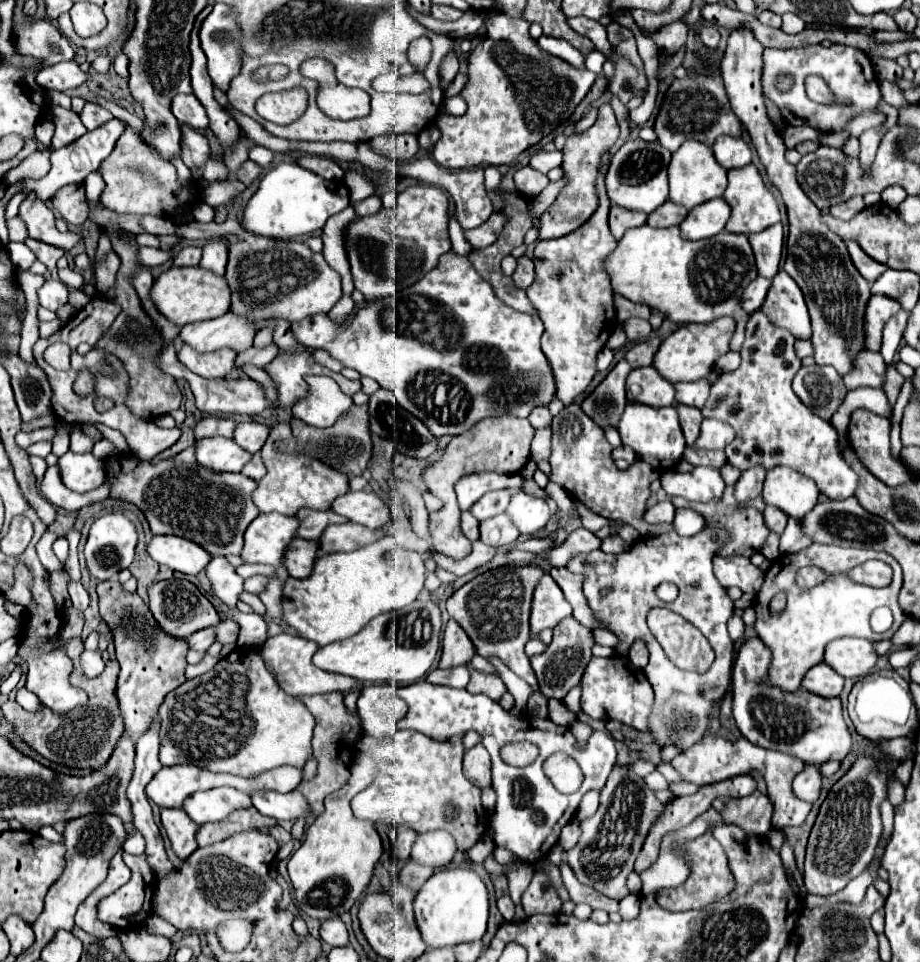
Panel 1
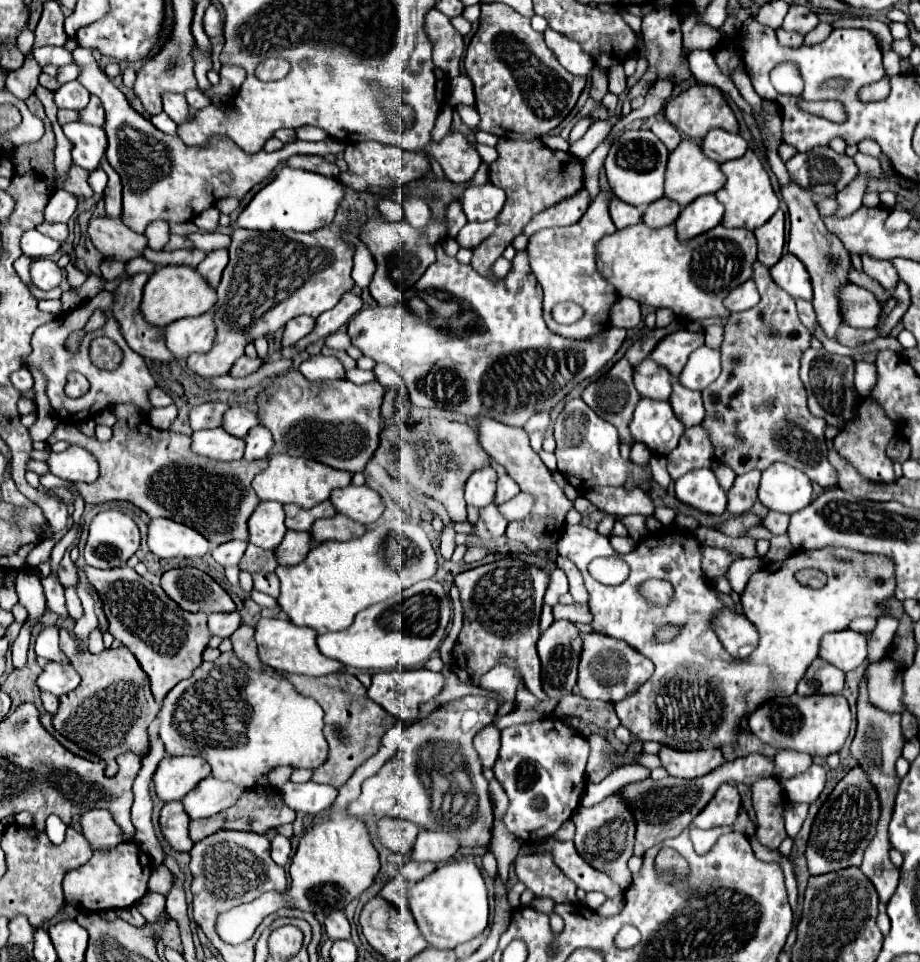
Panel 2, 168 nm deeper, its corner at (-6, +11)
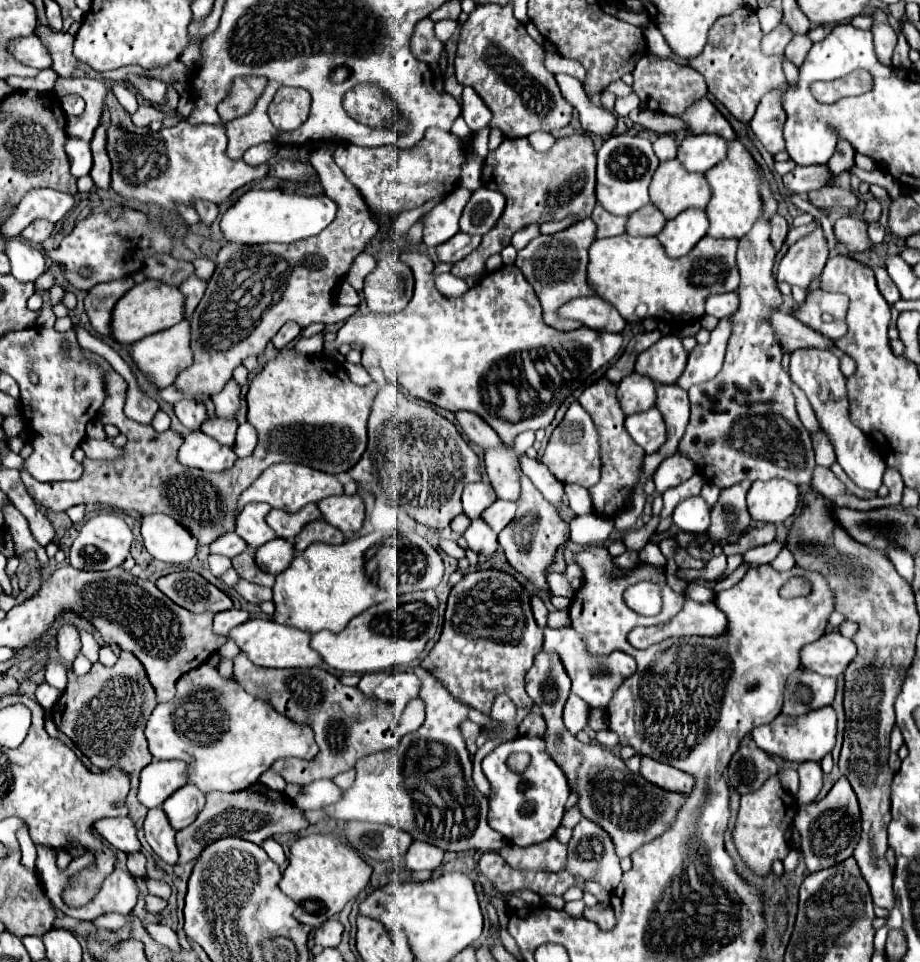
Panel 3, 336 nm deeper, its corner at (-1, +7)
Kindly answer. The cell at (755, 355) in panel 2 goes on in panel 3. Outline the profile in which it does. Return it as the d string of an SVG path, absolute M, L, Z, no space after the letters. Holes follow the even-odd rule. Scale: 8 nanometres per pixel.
M757 166L757 174L761 180L761 202L763 210L757 218L755 226L739 240L737 250L737 266L741 272L741 284L739 284L739 300L741 306L733 314L733 334L729 338L727 354L721 372L699 386L691 386L689 400L691 400L691 418L685 430L685 436L679 442L679 452L687 458L691 458L697 466L697 472L703 474L707 482L715 482L719 488L729 488L741 480L771 480L771 478L787 478L795 482L799 488L809 486L811 474L815 468L815 452L809 438L809 432L799 420L799 414L795 410L795 398L791 394L791 378L781 366L781 346L777 338L773 336L773 330L769 326L771 310L777 310L781 306L781 292L777 288L777 282L773 278L773 264L775 264L775 248L771 246L769 234L771 226L769 220L777 212L777 200L773 196L771 184L765 178L765 172L761 166Z

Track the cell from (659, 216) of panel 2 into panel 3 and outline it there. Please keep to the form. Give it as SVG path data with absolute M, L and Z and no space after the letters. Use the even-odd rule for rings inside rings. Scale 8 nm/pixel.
M647 204L627 218L625 232L629 236L657 236L663 230L665 222L665 216L653 204Z

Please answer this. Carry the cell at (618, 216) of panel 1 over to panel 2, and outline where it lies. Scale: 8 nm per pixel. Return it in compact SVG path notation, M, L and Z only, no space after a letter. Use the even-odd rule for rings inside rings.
M612 198L610 200L610 216L618 228L626 228L626 226L638 224L642 220L642 208L626 204L620 198Z

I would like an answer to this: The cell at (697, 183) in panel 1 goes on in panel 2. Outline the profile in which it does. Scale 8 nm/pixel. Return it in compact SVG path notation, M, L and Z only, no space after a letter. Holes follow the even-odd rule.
M684 138L678 144L678 148L670 152L664 190L666 190L666 196L672 198L672 200L676 200L682 208L688 206L692 200L696 200L702 194L714 194L714 192L718 192L724 186L724 182L726 182L726 176L720 170L720 164L712 162L708 156L702 154L700 142Z

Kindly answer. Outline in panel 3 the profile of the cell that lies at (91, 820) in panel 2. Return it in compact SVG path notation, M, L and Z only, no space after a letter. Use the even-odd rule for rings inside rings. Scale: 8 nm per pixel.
M129 816L123 818L103 818L95 822L95 830L117 850L123 852L139 852L141 842L137 838L135 822Z

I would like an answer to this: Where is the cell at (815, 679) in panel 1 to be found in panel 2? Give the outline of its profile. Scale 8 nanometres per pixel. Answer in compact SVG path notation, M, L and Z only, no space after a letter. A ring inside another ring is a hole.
M816 658L798 684L798 694L840 694L844 686L844 672L822 658Z

